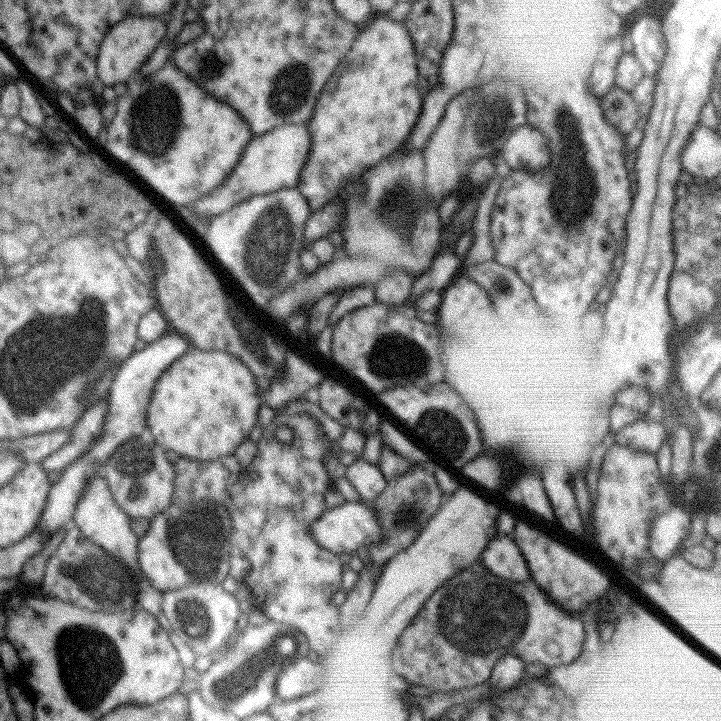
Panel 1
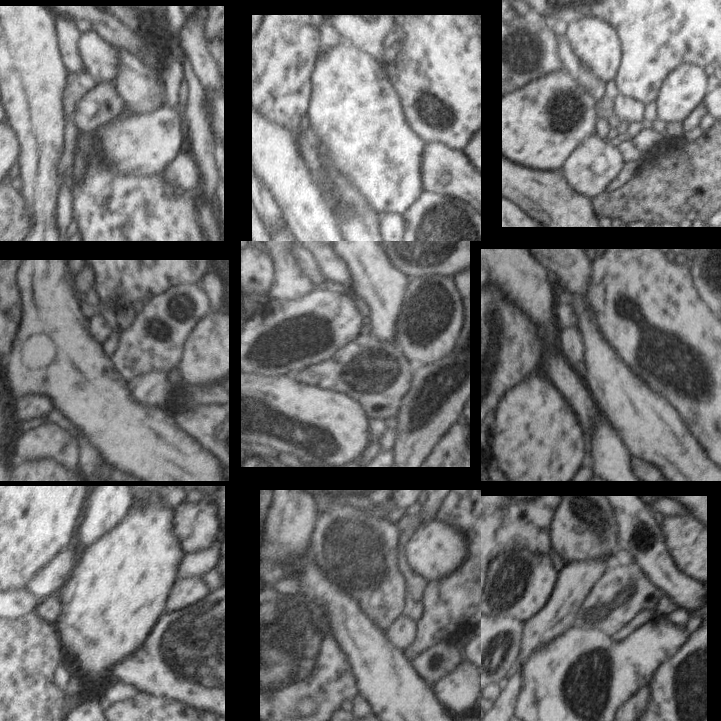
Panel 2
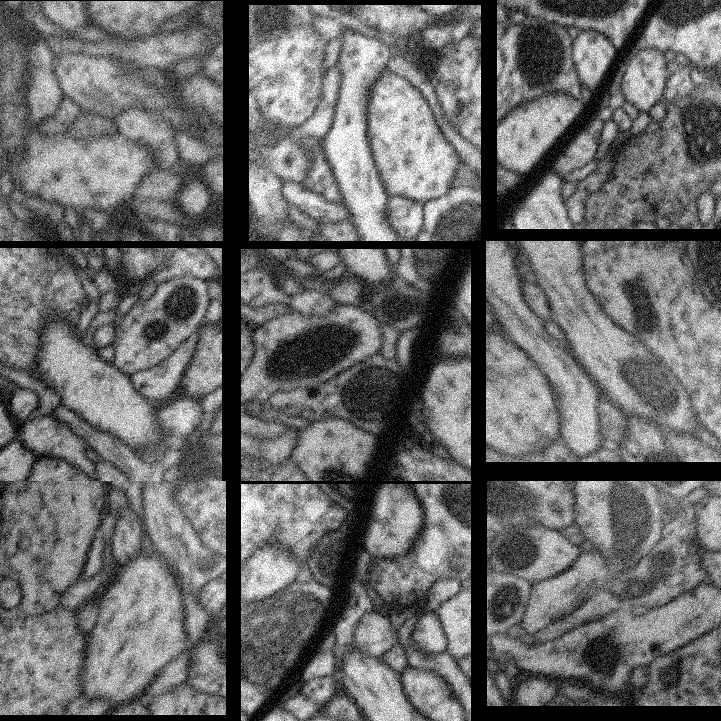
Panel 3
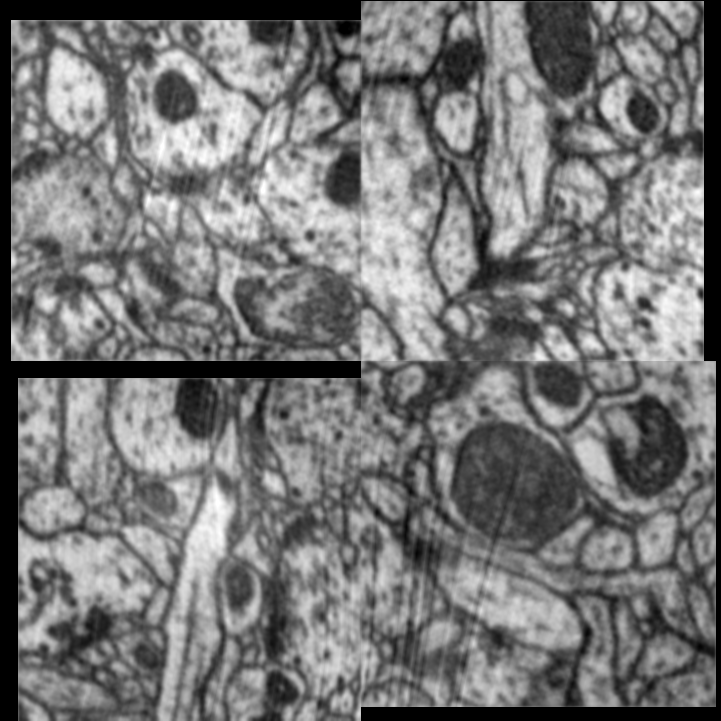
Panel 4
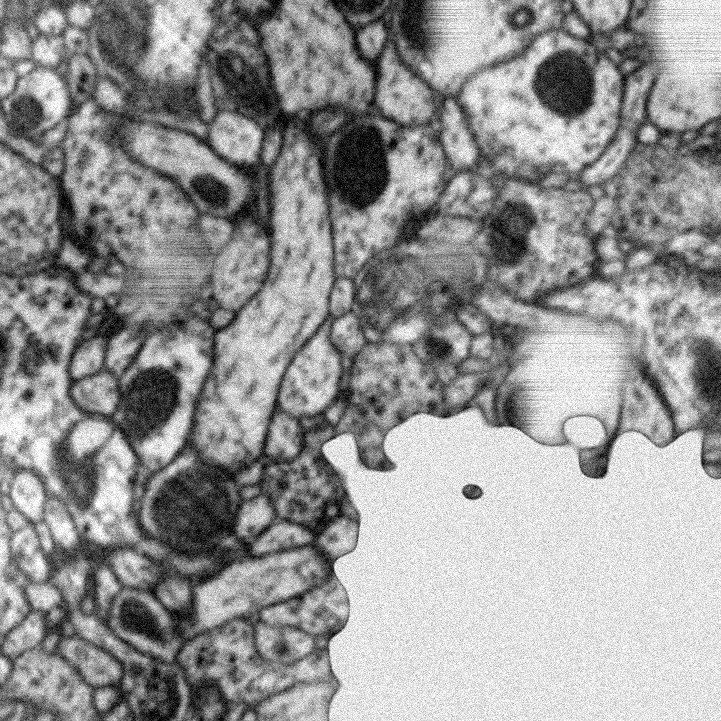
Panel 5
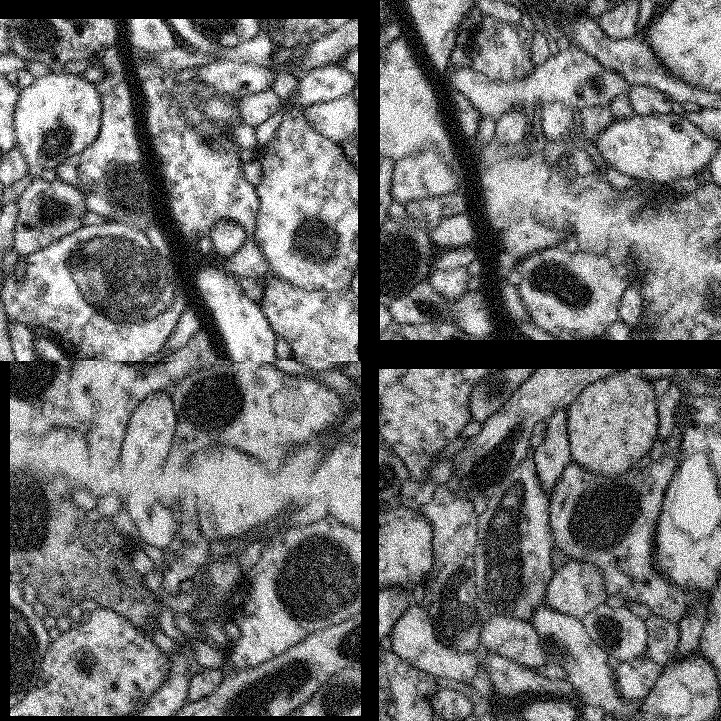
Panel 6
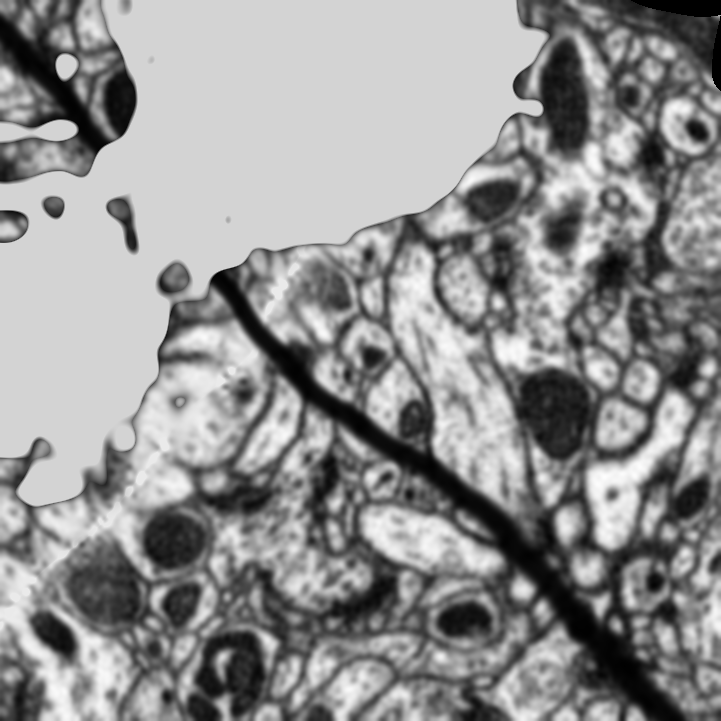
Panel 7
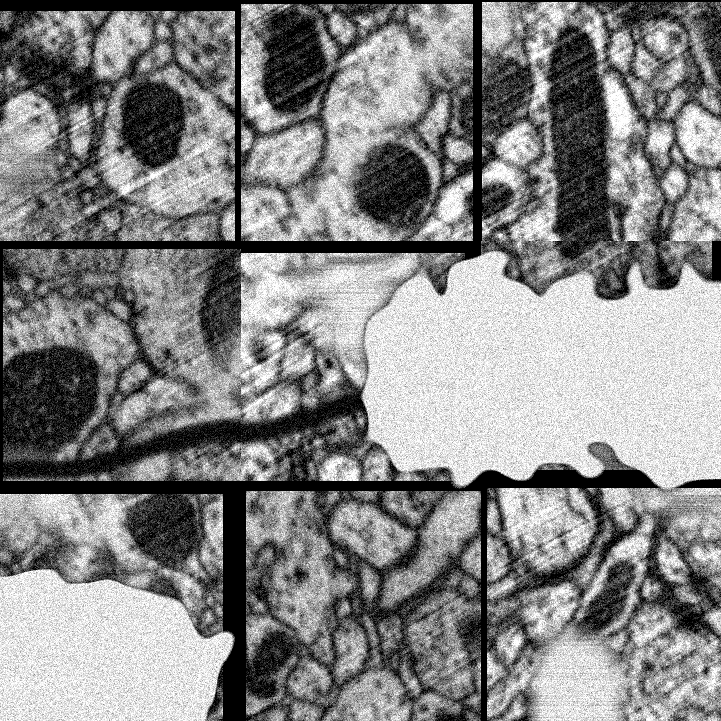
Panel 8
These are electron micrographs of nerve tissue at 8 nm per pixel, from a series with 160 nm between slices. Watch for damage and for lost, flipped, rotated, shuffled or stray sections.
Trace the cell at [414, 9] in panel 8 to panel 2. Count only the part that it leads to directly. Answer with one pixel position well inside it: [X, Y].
[276, 68]

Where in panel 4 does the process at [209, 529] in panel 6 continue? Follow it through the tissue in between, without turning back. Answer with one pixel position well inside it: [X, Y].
[179, 119]

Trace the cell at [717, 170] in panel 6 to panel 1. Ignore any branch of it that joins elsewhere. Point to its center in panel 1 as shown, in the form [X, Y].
[706, 156]

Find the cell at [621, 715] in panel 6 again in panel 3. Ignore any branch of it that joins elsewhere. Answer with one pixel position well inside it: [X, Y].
[553, 599]

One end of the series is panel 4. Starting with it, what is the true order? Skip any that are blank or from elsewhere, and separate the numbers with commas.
4, 5, 7, 8, 1, 2, 3, 6

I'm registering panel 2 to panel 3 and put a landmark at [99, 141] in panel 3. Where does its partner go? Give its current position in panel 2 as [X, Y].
[106, 127]

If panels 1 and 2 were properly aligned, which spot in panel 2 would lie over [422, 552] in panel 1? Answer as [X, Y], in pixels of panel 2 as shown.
[331, 576]

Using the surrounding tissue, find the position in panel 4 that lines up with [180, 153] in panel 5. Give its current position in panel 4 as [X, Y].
[518, 147]

